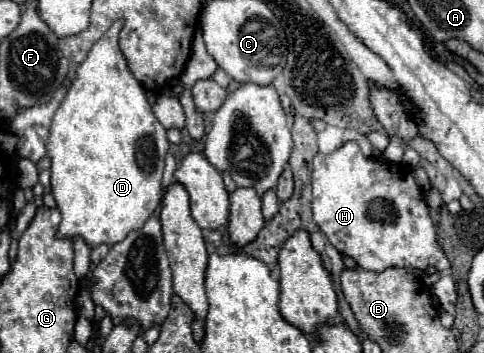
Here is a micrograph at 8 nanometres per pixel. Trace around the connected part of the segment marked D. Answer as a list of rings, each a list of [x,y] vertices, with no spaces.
[[[116,20],[108,32],[92,46],[86,60],[76,68],[76,78],[72,80],[66,98],[54,114],[46,142],[46,150],[52,160],[52,196],[56,198],[58,210],[62,214],[58,236],[82,236],[90,248],[98,244],[112,246],[124,240],[130,232],[140,230],[146,218],[154,214],[160,202],[164,158],[170,148],[166,128],[156,120],[146,90],[130,72],[118,46],[118,34],[122,26],[124,20]]]

